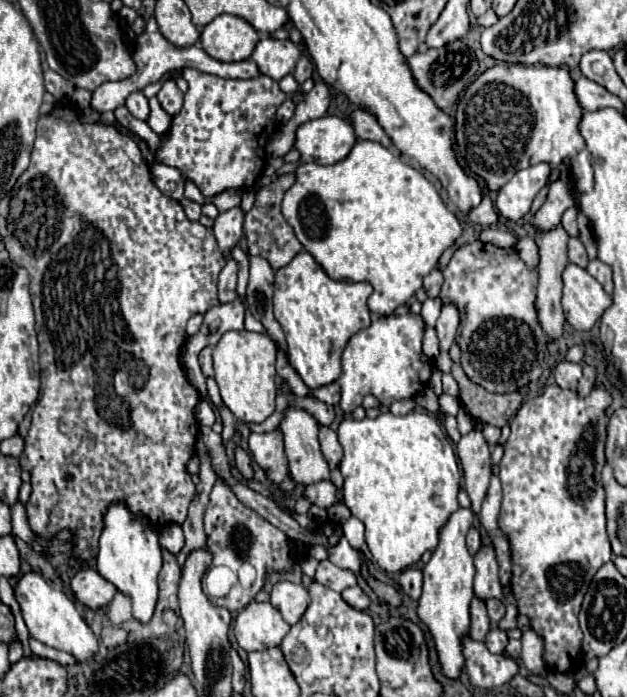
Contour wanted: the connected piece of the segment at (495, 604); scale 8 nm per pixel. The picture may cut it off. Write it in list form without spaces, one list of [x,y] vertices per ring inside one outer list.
[[[488,598],[486,608],[488,608],[488,618],[490,618],[492,626],[496,626],[504,618],[504,604],[496,598]]]

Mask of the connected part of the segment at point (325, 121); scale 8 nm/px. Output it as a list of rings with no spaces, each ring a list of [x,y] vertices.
[[[324,116],[298,128],[296,150],[300,152],[300,162],[336,164],[350,154],[356,140],[350,122],[338,116]]]

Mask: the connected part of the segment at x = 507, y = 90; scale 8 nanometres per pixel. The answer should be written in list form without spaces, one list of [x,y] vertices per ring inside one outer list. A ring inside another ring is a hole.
[[[496,64],[482,72],[458,102],[456,146],[468,170],[496,192],[518,170],[540,162],[556,166],[578,154],[586,146],[578,134],[582,112],[574,98],[574,80],[566,68]]]

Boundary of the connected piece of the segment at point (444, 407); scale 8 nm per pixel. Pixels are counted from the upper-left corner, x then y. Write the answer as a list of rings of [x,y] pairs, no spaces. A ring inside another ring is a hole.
[[[442,394],[442,396],[440,396],[440,410],[442,410],[442,412],[446,412],[446,414],[456,414],[458,406],[460,406],[458,398],[452,398],[452,396],[448,396],[448,394]]]

